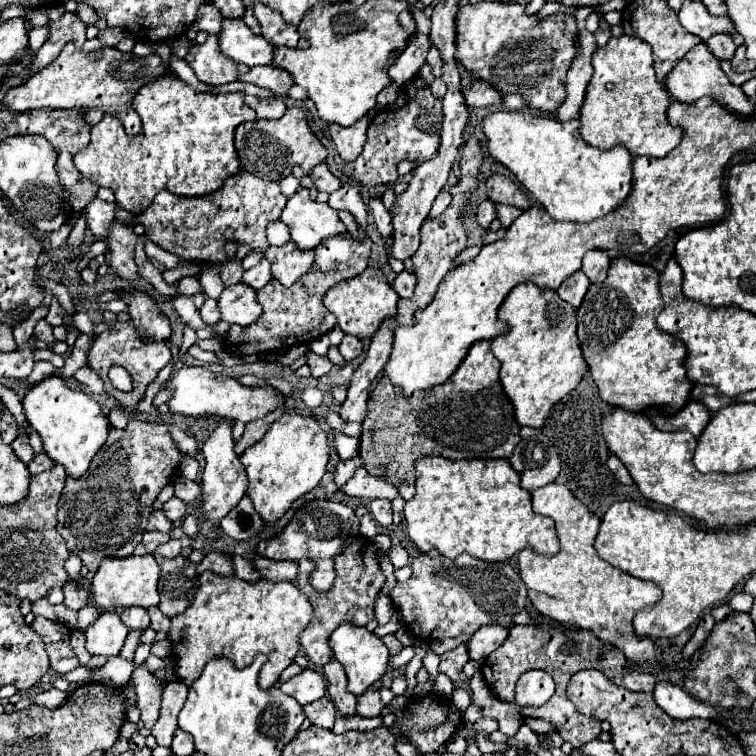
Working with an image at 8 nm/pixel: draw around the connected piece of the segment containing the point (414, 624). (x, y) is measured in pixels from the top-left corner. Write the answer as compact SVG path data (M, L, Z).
M431 549L419 555L411 563L411 569L411 579L397 583L391 591L391 599L417 639L459 637L461 633L475 633L487 623L511 627L513 615L527 603L525 583L509 563L487 563L467 553L451 561Z

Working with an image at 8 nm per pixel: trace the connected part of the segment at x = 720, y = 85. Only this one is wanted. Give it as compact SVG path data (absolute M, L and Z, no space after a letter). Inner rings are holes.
M699 43L699 47L695 47L695 51L689 51L685 55L685 59L681 59L681 63L675 65L675 69L671 71L671 75L667 77L667 89L671 93L673 99L681 101L681 103L695 103L701 97L711 97L715 99L719 105L727 107L729 111L733 111L739 117L749 117L753 115L755 107L751 105L751 101L747 99L747 95L743 93L741 87L735 87L727 75L723 73L719 59L715 59L715 55L707 49L705 43Z

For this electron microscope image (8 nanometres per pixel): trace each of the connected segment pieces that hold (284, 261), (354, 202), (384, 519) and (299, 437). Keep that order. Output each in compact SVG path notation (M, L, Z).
M289 241L283 247L269 247L265 251L265 259L271 263L273 277L285 285L291 287L303 273L309 271L313 263L313 251L299 251L293 241Z
M343 185L339 191L333 191L329 195L329 201L327 201L335 211L349 211L355 221L367 229L367 205L363 203L361 199L361 193L357 187L351 187L351 185Z
M373 499L371 505L369 505L369 511L371 511L373 519L375 519L383 529L387 529L387 527L393 523L391 501L385 501L385 499Z
M283 413L269 427L265 437L241 455L241 463L249 481L247 495L261 519L265 523L275 523L291 509L293 501L319 487L321 477L325 475L327 461L327 433L321 429L317 419L297 413Z

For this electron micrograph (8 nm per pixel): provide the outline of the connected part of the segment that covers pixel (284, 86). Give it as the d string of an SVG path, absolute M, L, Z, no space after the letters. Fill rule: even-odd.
M265 65L265 67L251 67L247 73L239 75L239 81L243 83L253 83L265 89L271 89L275 95L287 95L289 87L293 85L291 75L281 69L281 67L273 67L273 65Z

